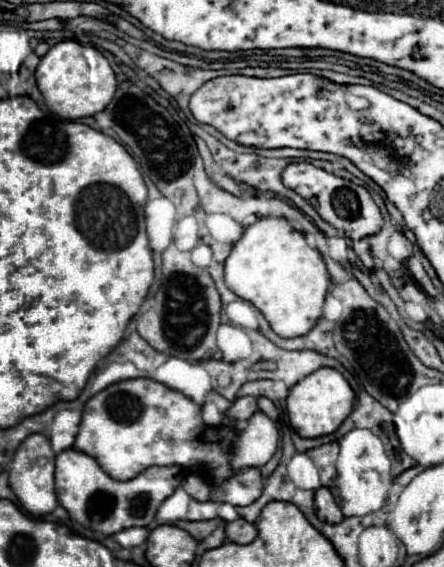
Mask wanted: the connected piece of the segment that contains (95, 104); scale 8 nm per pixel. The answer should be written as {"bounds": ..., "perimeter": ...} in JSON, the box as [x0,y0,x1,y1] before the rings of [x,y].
{"bounds":[36,41,116,121],"perimeter":[[[60,41],[42,57],[36,69],[36,83],[46,101],[46,107],[52,113],[56,113],[60,119],[70,119],[70,121],[80,119],[80,117],[90,117],[98,111],[104,111],[116,93],[116,77],[114,77],[114,71],[108,59],[92,45],[80,45],[76,41]]]}

